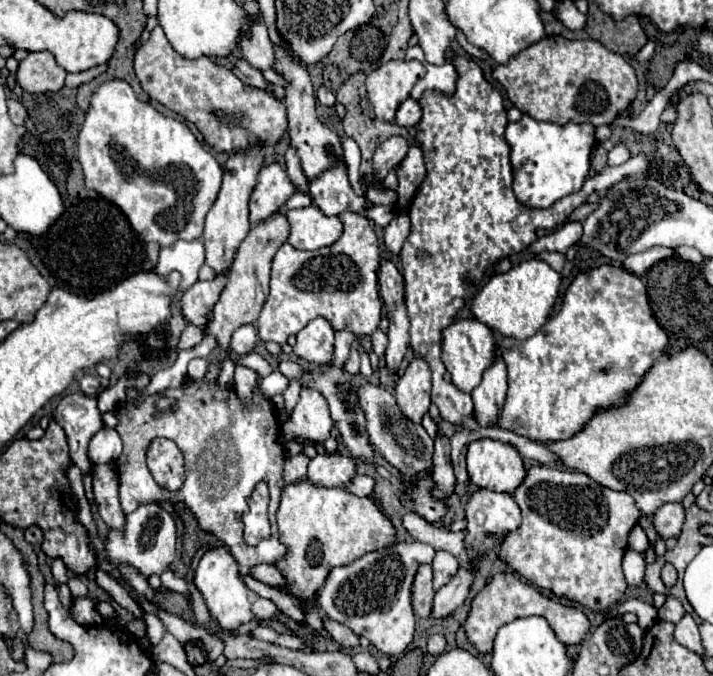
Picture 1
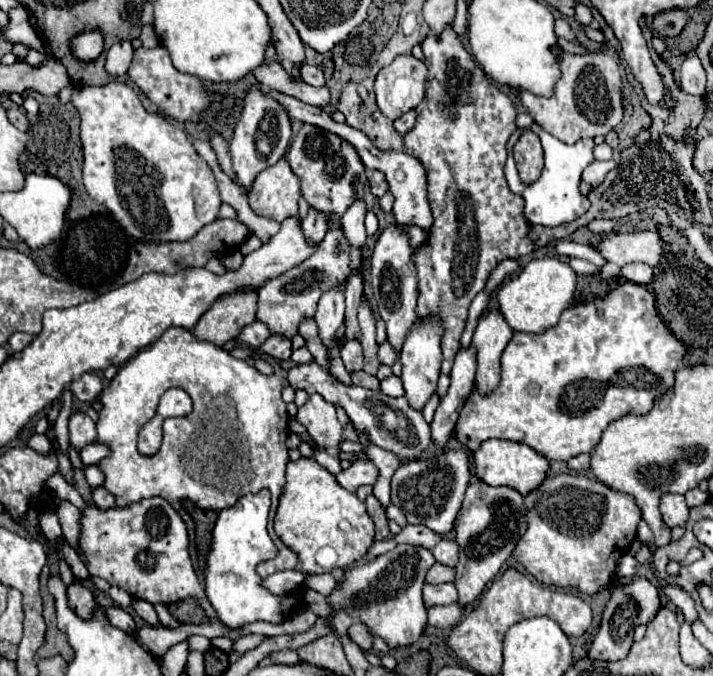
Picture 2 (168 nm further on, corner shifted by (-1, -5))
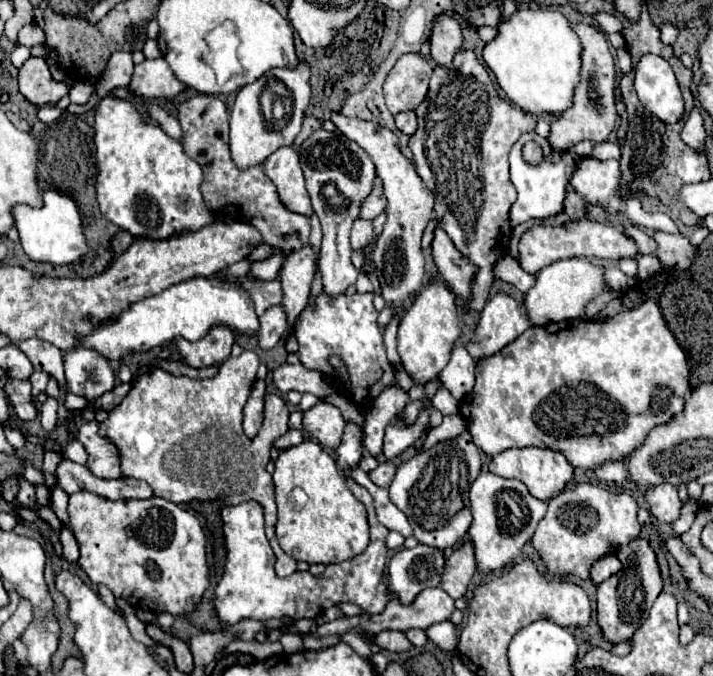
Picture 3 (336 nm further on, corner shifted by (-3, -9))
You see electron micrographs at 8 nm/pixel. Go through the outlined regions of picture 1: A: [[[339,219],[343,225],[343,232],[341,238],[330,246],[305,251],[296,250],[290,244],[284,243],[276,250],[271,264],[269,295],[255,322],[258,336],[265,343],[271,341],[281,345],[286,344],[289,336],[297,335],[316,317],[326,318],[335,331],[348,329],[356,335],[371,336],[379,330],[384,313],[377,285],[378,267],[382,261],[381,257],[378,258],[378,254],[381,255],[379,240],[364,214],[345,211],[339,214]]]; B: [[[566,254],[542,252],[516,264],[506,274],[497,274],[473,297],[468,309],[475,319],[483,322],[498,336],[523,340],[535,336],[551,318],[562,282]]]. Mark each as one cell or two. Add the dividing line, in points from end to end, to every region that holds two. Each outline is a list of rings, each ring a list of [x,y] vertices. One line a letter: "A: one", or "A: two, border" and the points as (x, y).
A: one
B: two, border (538, 257), (549, 265), (560, 273)

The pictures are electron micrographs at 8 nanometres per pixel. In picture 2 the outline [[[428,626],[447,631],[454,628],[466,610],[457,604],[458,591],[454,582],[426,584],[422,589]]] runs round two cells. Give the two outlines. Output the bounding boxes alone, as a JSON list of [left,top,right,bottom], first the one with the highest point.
[[422,582,458,607],[426,602,466,631]]

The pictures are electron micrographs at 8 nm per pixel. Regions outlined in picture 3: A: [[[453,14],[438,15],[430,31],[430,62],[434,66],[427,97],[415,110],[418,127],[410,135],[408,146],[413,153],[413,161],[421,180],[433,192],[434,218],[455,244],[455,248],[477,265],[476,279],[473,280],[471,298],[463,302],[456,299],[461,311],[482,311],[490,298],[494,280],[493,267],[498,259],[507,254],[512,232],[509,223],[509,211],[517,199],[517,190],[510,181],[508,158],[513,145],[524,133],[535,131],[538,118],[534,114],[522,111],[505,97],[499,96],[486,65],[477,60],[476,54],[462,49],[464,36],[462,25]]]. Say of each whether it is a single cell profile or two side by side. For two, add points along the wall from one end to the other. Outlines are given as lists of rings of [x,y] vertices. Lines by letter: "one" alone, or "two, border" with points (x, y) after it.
A: two, border (462, 49), (454, 55), (450, 69), (438, 65), (434, 66)

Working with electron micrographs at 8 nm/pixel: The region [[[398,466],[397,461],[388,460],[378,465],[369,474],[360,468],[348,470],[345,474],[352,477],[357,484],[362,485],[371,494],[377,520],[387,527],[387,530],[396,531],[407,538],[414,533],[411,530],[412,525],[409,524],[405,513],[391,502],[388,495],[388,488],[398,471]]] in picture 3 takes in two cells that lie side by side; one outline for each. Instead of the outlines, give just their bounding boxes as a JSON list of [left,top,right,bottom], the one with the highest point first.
[[368,460,399,489],[345,468,414,538]]

